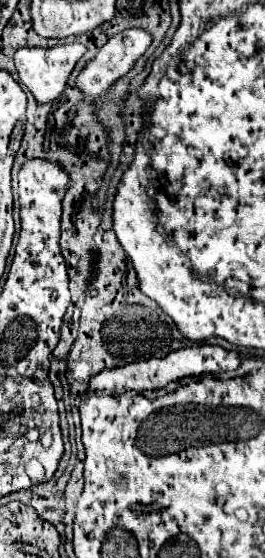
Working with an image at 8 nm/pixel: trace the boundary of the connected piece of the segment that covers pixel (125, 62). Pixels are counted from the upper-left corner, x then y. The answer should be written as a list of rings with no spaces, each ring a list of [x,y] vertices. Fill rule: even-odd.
[[[129,28],[129,30],[123,30],[115,36],[111,36],[109,42],[103,48],[99,48],[97,56],[93,60],[89,60],[85,64],[85,68],[81,70],[81,74],[77,76],[77,80],[75,80],[77,90],[89,100],[99,98],[101,94],[107,92],[107,88],[115,80],[119,80],[133,68],[133,64],[139,60],[139,56],[143,56],[143,52],[149,48],[149,44],[151,44],[151,34],[145,30],[139,30],[139,28]]]

